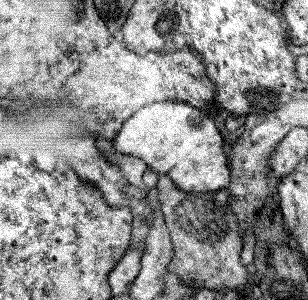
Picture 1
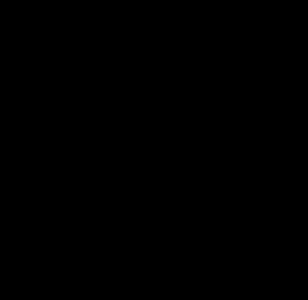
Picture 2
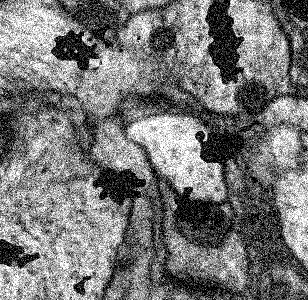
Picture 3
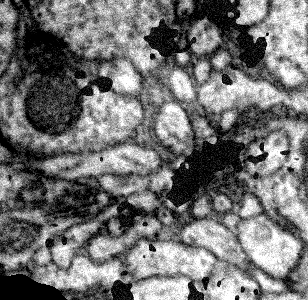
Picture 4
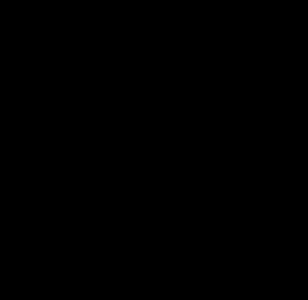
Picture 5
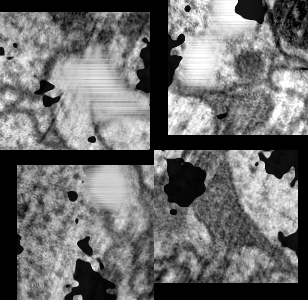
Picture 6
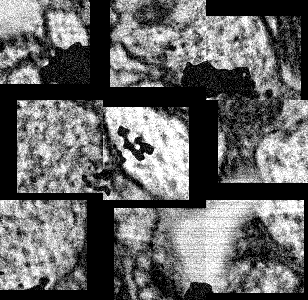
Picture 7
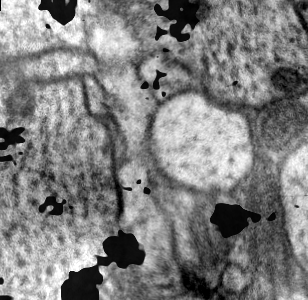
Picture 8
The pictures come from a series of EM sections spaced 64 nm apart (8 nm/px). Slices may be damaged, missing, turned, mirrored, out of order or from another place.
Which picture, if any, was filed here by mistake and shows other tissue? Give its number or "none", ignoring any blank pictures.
4

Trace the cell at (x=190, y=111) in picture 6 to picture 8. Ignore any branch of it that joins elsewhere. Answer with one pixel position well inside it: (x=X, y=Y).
(x=207, y=146)

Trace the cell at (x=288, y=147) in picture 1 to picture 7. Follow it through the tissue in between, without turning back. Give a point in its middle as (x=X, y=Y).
(x=256, y=113)

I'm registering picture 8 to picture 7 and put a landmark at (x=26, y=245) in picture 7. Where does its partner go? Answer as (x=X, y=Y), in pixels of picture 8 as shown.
(x=65, y=256)

